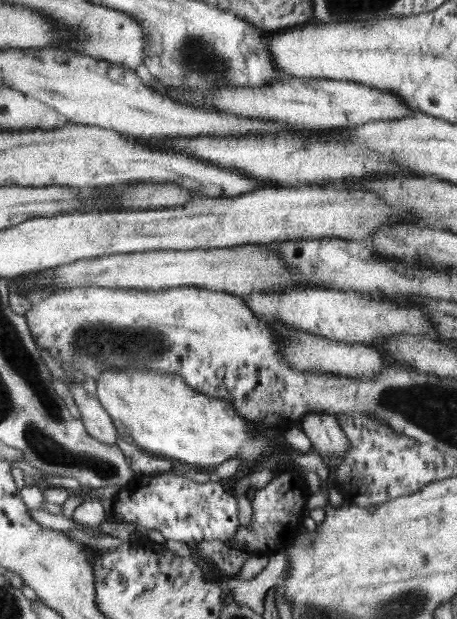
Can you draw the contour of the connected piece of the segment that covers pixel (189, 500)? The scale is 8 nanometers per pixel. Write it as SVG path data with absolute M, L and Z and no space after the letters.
M171 471L133 478L114 497L113 515L117 522L133 522L148 530L159 530L165 539L189 545L203 540L226 541L235 537L240 526L238 500L222 484L211 481L198 484Z

